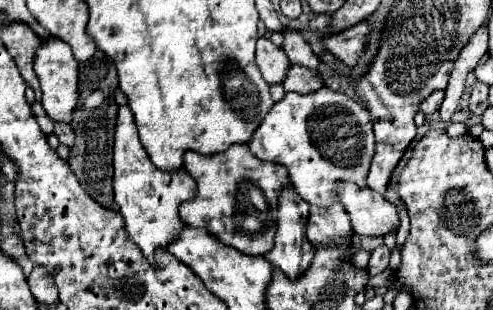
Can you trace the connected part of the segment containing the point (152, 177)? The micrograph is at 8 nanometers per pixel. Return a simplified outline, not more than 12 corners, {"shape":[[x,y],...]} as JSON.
{"shape":[[117,112],[115,202],[127,236],[153,264],[195,196],[185,168],[163,172]]}

